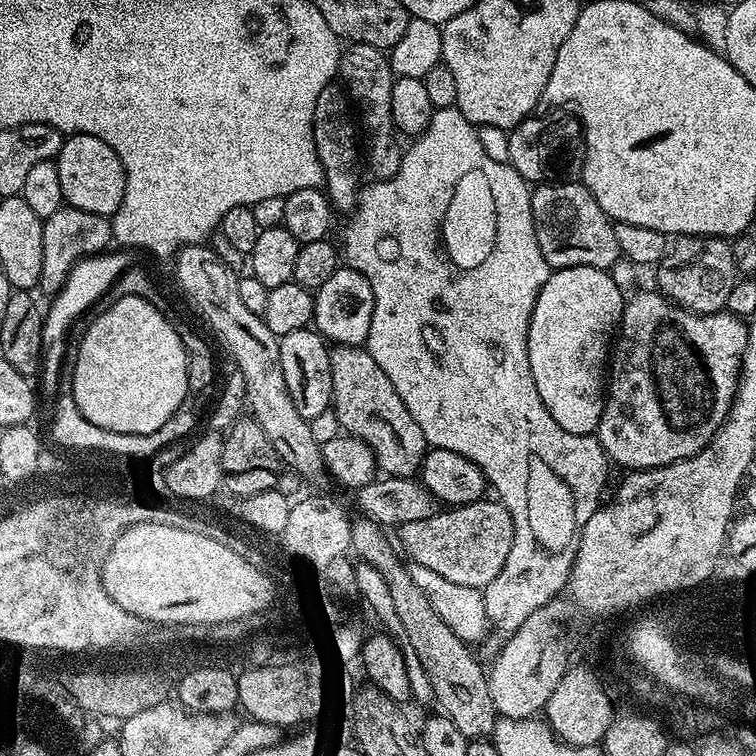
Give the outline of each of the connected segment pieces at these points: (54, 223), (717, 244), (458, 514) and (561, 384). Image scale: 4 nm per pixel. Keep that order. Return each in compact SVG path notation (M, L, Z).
M59 208L54 214L43 217L42 230L42 274L40 275L39 291L44 291L48 298L62 290L72 267L90 256L99 256L113 243L112 221L107 216L89 214L77 208Z
M678 236L669 247L664 259L655 265L656 284L661 296L665 296L679 308L705 316L723 312L728 307L730 290L738 282L731 243L714 236Z
M496 498L475 500L472 504L438 510L430 518L422 518L422 522L399 525L398 532L399 547L409 561L418 566L426 566L426 570L434 570L434 574L442 574L442 578L455 582L457 586L481 590L494 582L502 566L506 566L510 546L514 546L516 537L510 514Z
M590 266L555 269L546 286L542 286L530 318L528 357L534 386L538 386L538 394L542 394L542 402L546 402L546 410L550 410L554 422L575 436L593 435L600 427L600 416L604 412L606 376L600 373L600 367L603 364L605 367L609 359L610 345L617 335L626 303L625 293L620 293L612 274L603 268Z

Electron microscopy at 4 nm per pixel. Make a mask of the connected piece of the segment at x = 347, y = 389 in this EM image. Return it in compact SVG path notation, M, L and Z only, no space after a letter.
M333 347L330 351L330 374L332 375L331 411L335 412L341 429L347 435L358 438L374 454L377 469L384 476L415 477L424 461L424 453L430 445L422 434L422 426L414 422L410 410L398 398L398 390L382 374L378 362L369 354L367 347Z

